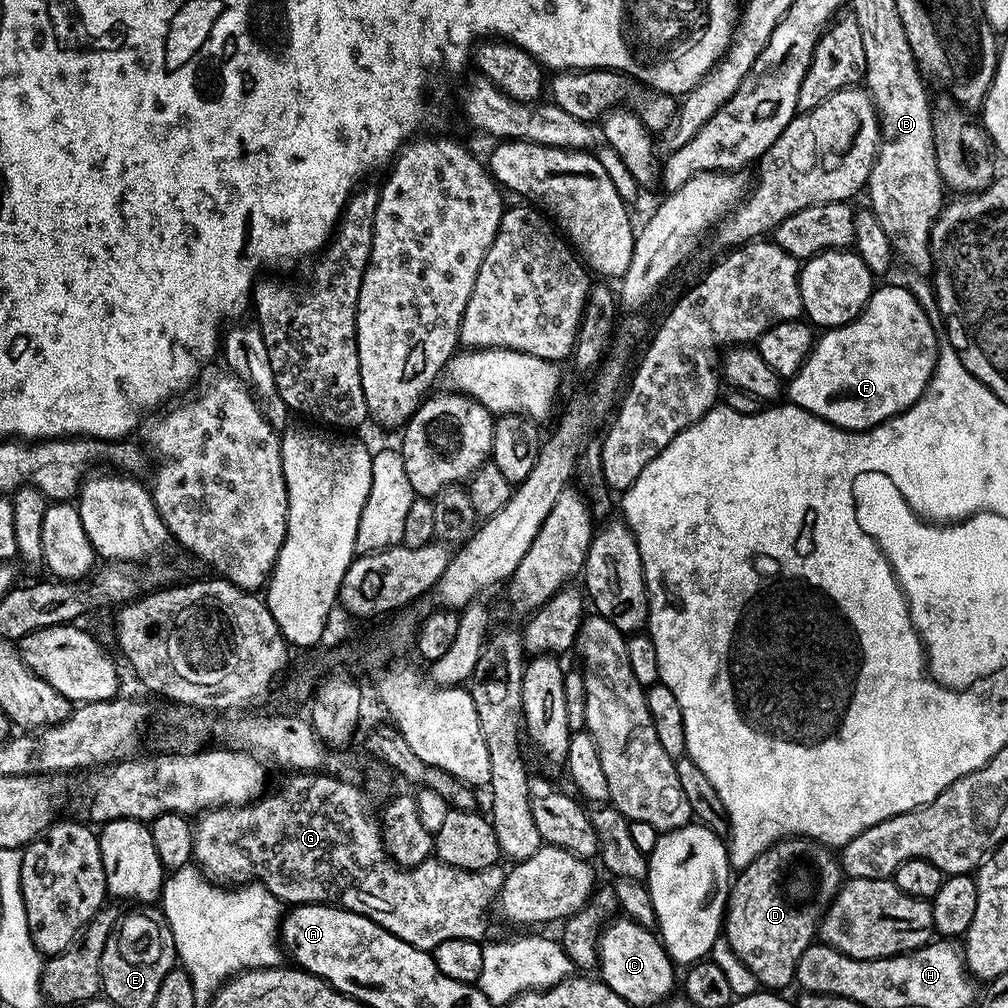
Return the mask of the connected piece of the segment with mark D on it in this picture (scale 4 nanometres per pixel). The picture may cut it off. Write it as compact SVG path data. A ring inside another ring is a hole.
M781 838L764 849L764 853L754 857L746 867L739 873L740 876L731 881L726 907L724 909L724 919L722 921L722 936L726 941L728 939L728 948L756 975L757 985L763 986L768 990L784 990L789 983L790 985L796 978L796 967L798 966L798 958L809 948L810 945L817 939L818 936L818 921L822 915L821 909L829 903L829 900L836 895L842 883L842 869L837 853L833 851L829 845L811 838Z

